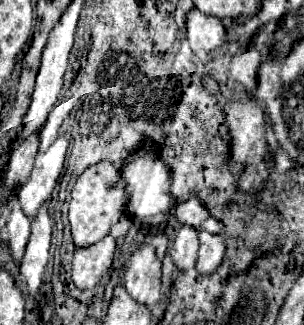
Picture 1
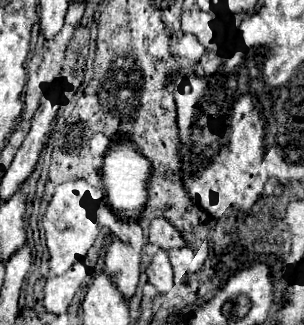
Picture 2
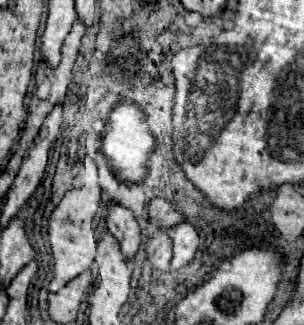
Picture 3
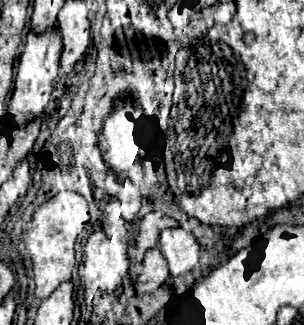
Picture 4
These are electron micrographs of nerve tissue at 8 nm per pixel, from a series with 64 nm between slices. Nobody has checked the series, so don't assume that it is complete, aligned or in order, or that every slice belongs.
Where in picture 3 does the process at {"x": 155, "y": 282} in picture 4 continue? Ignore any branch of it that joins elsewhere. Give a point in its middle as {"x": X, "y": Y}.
{"x": 158, "y": 250}

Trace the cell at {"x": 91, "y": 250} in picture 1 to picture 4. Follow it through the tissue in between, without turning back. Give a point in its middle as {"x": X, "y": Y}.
{"x": 54, "y": 318}

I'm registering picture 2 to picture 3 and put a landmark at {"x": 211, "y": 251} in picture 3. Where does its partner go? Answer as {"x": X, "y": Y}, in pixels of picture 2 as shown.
{"x": 220, "y": 257}

